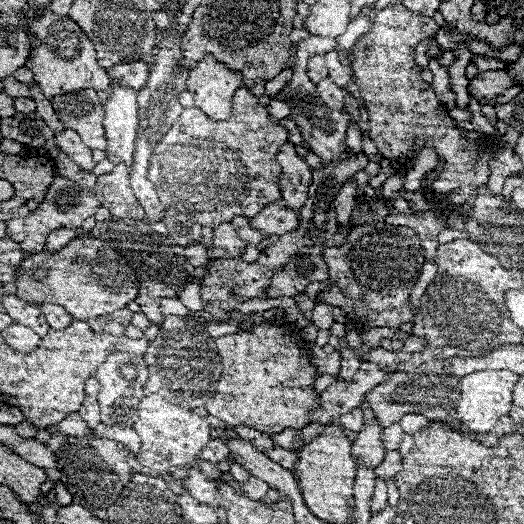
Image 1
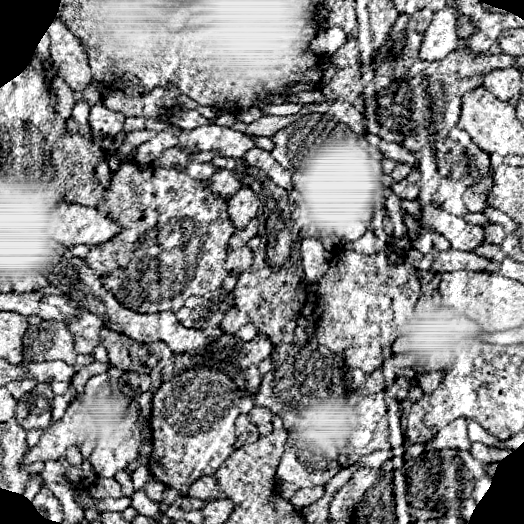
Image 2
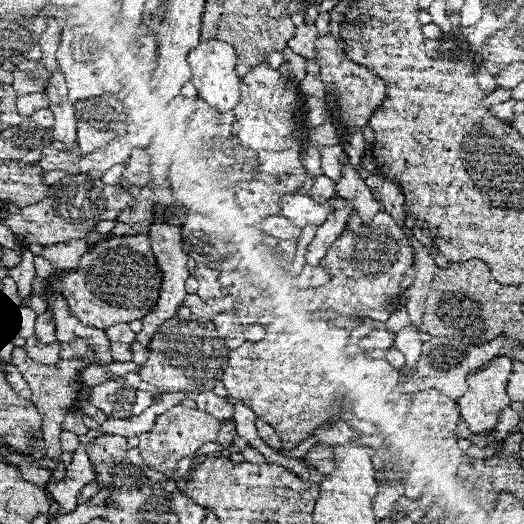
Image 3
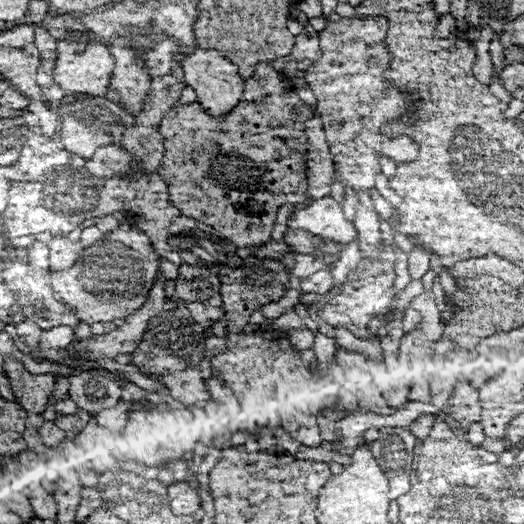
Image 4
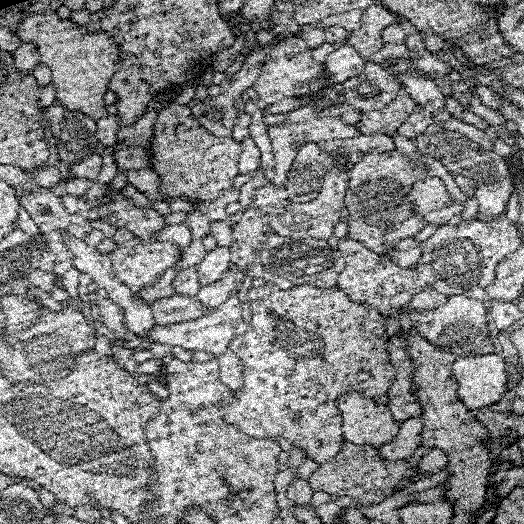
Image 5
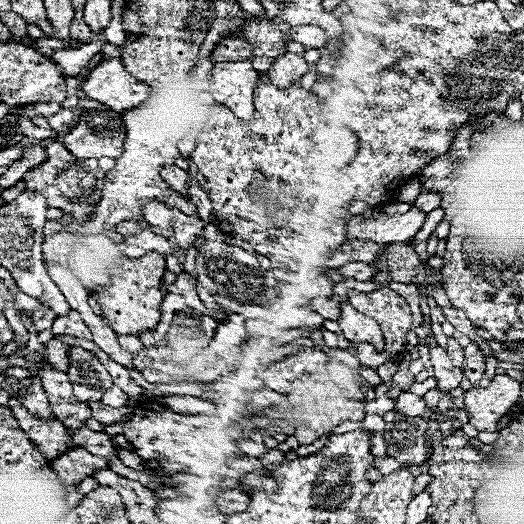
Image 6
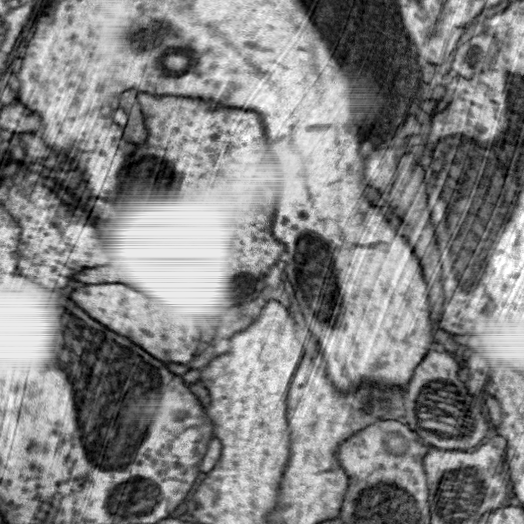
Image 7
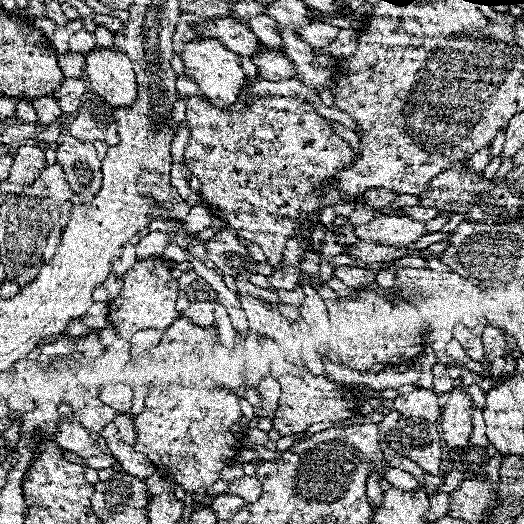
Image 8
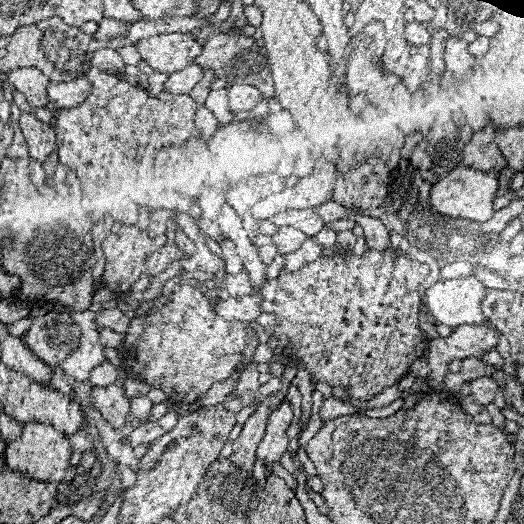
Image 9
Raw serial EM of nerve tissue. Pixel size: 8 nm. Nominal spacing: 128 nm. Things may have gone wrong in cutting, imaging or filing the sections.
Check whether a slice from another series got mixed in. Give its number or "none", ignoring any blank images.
7

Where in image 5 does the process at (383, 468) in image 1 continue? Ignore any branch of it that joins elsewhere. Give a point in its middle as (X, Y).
(50, 177)

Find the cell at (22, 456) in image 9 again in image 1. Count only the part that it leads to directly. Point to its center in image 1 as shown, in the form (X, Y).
(486, 396)

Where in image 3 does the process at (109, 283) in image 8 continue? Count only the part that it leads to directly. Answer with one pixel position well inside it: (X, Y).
(66, 258)

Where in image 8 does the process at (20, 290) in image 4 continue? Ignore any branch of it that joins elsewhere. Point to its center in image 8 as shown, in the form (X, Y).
(29, 230)

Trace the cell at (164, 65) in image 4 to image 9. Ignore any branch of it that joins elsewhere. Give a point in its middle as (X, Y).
(468, 341)

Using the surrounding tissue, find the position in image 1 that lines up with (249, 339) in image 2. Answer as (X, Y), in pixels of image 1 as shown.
(191, 283)

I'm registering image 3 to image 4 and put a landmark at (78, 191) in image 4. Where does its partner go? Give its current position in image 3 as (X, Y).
(94, 196)

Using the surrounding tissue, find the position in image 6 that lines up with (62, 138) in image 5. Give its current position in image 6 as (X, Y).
(408, 442)

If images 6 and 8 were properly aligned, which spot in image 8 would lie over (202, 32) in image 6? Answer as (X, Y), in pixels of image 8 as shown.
(167, 8)

